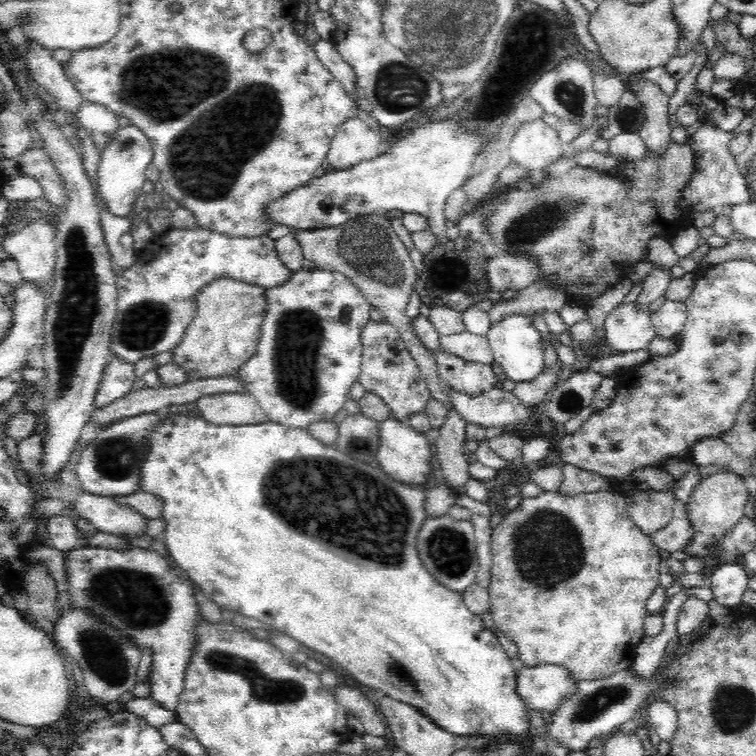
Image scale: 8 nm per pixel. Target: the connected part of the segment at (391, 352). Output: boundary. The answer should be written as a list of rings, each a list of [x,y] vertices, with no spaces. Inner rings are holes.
[[[368,320],[361,334],[362,366],[358,381],[366,389],[382,398],[390,407],[392,417],[400,422],[407,422],[414,414],[425,412],[431,392],[427,387],[419,366],[408,352],[398,329],[389,322]]]

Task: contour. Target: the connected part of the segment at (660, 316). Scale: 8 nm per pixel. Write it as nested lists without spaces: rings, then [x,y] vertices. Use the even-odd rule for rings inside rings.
[[[667,299],[656,312],[650,314],[650,320],[658,337],[672,338],[679,335],[687,320],[685,302]]]

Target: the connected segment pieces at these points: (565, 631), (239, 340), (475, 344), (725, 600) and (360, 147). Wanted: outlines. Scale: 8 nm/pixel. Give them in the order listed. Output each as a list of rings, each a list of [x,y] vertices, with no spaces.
[[[617,489],[598,492],[582,492],[566,496],[559,491],[544,491],[536,497],[524,497],[518,507],[504,512],[502,522],[492,531],[492,578],[489,584],[489,607],[498,631],[512,639],[518,647],[518,657],[524,666],[556,664],[570,671],[572,679],[596,680],[608,678],[616,672],[626,670],[635,659],[636,648],[645,637],[644,620],[650,615],[646,610],[648,598],[660,586],[659,548],[649,536],[630,518],[626,509],[626,497]]]
[[[218,278],[210,281],[196,295],[196,314],[186,328],[184,338],[170,351],[174,362],[188,375],[188,380],[224,377],[235,373],[256,352],[261,326],[268,306],[265,289],[258,285]]]
[[[467,330],[450,336],[439,335],[441,352],[449,352],[467,361],[491,365],[495,360],[486,335],[472,334]]]
[[[738,563],[719,564],[711,572],[711,589],[720,605],[730,610],[742,600],[750,576]]]
[[[354,116],[336,128],[327,155],[328,162],[336,171],[353,168],[382,154],[386,144],[379,132],[371,127]]]

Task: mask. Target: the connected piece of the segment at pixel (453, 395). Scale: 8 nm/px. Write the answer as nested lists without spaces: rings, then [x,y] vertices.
[[[500,385],[486,390],[485,394],[468,396],[448,387],[448,395],[457,412],[467,421],[481,427],[512,429],[524,428],[533,413],[529,406]]]

